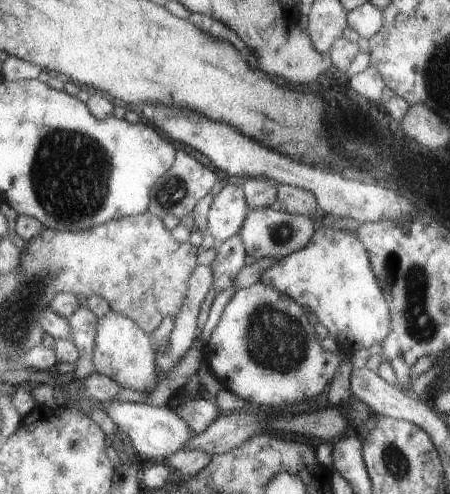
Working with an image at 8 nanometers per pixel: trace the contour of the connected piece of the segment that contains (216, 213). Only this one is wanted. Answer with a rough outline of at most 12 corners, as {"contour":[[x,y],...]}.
{"contour":[[223,183],[211,201],[205,231],[219,243],[247,214],[241,187]]}

